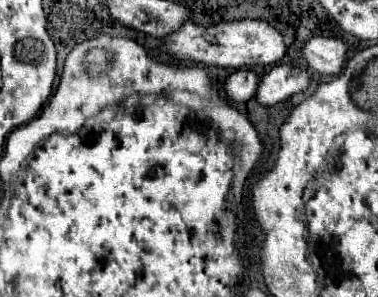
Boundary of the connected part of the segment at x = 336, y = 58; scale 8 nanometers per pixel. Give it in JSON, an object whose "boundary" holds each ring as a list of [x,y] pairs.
{"boundary":[[[314,36],[304,44],[304,58],[308,60],[310,68],[320,74],[340,74],[346,64],[348,46],[336,38]]]}

